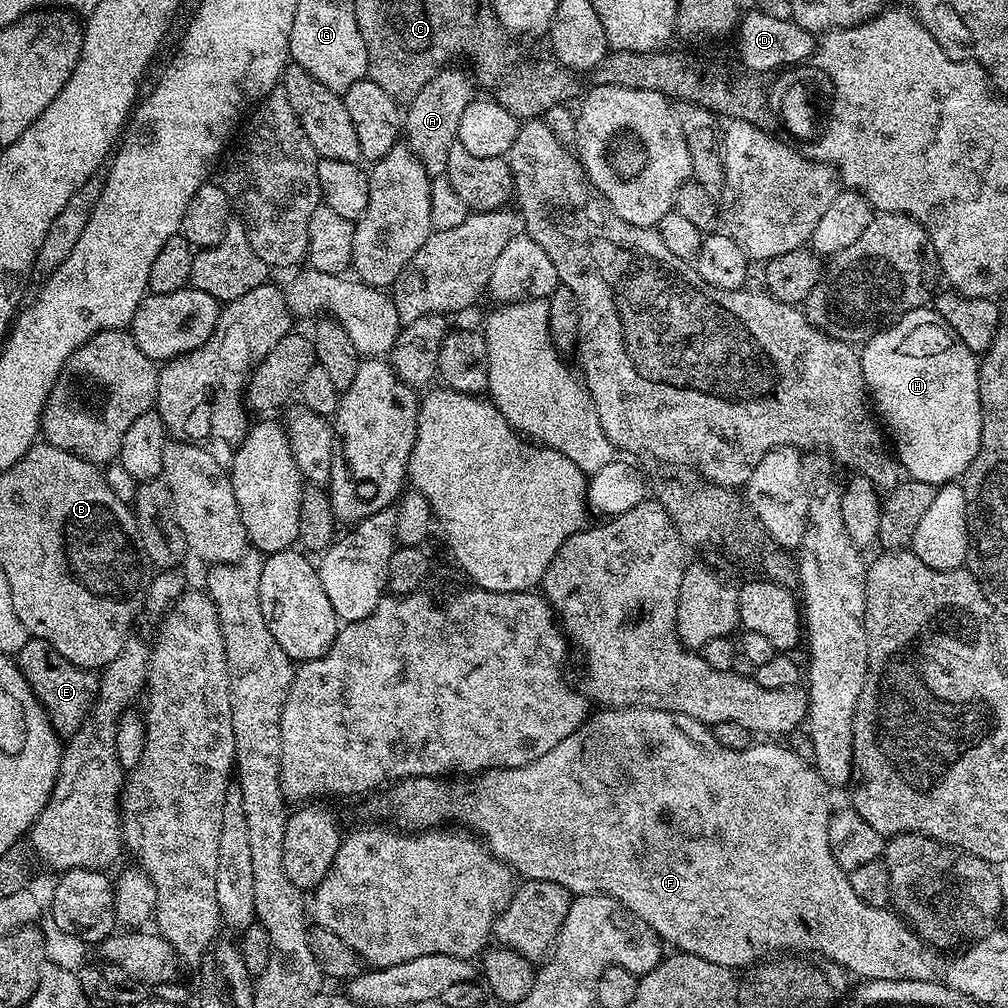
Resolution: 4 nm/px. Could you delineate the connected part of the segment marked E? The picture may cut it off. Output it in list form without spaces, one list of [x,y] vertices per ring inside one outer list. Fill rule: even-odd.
[[[30,638],[15,653],[14,659],[20,665],[22,674],[34,690],[34,694],[40,700],[40,705],[46,710],[46,714],[52,723],[52,729],[61,738],[73,736],[80,729],[81,724],[88,718],[96,703],[96,695],[100,692],[100,677],[95,671],[80,668],[74,662],[62,658],[50,642]]]

